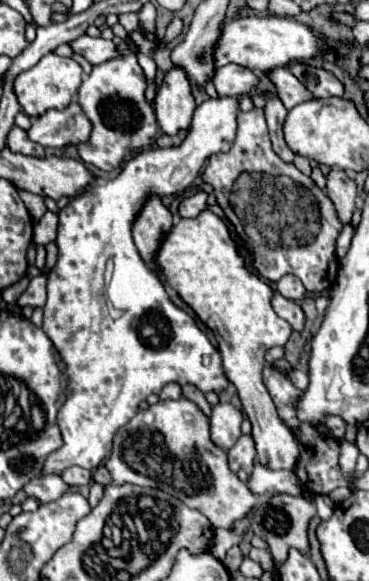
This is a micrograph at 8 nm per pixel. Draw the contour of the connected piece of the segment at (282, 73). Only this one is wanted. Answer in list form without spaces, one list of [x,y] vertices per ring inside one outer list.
[[[273,68],[267,72],[267,76],[275,86],[275,96],[285,104],[287,110],[297,106],[299,102],[305,102],[311,96],[307,88],[287,68]]]

